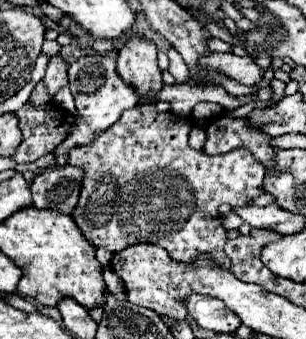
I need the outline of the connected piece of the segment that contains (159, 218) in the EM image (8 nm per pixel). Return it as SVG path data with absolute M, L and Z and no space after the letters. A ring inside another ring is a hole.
M153 104L147 106L135 106L133 110L127 110L125 114L121 114L121 118L109 126L109 130L103 130L101 134L97 134L97 138L93 138L93 142L89 142L89 146L73 146L73 150L69 150L69 164L81 166L85 168L87 176L83 180L83 190L81 190L81 198L73 210L73 220L79 226L81 234L93 244L93 246L101 246L107 248L109 252L119 252L131 244L139 244L139 242L149 242L149 244L157 244L163 246L165 250L169 250L171 258L179 260L179 262L193 262L195 256L199 254L209 254L213 256L213 260L225 268L231 266L229 256L225 254L223 246L227 242L227 230L221 226L219 222L219 206L221 204L231 204L231 206L249 206L251 200L255 200L257 196L265 194L263 190L263 180L266 173L266 168L256 160L253 154L245 148L236 148L225 154L207 156L205 152L193 150L187 144L187 136L189 136L189 128L191 128L191 120L185 116L177 116L173 112L157 112L157 108Z

